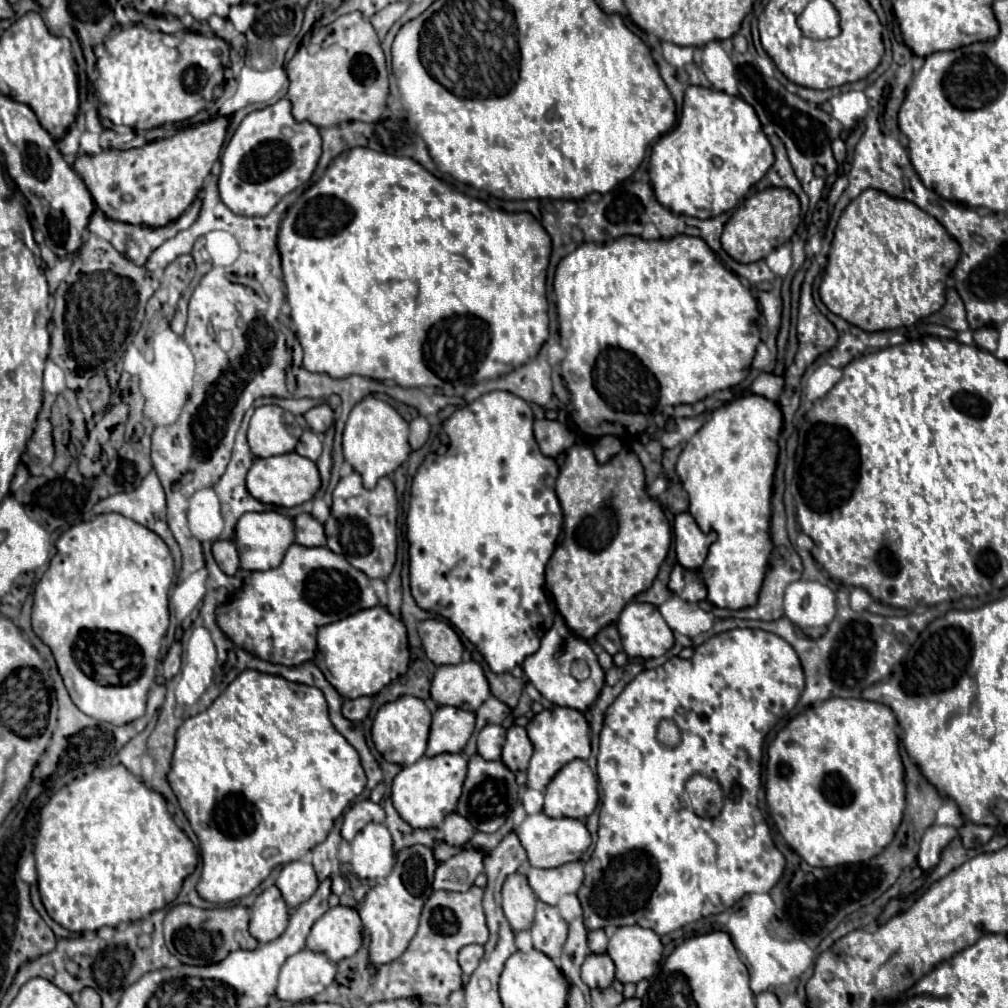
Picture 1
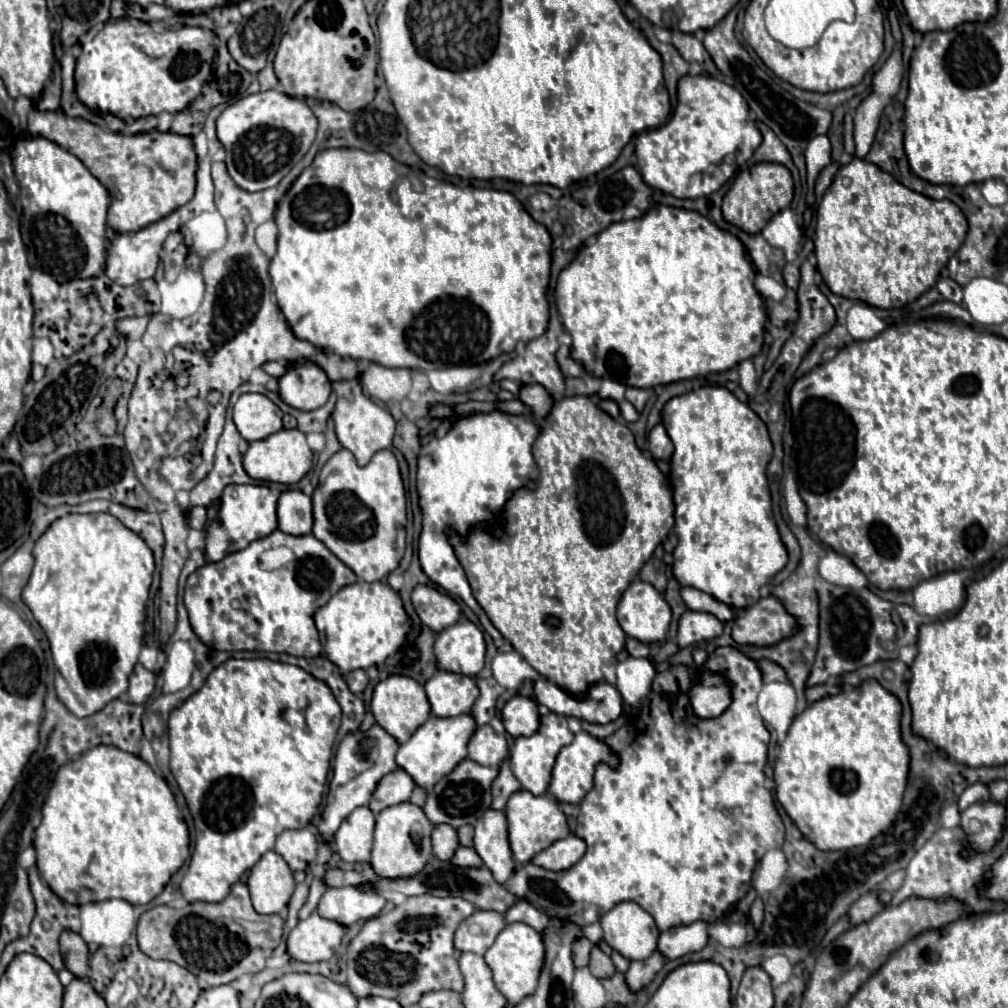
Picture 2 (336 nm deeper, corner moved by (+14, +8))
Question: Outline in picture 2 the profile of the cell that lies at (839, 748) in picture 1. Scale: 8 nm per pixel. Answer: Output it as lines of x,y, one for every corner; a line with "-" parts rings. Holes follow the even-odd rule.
865,680
857,687
851,687
851,692
841,692
835,696
821,698
819,702
807,706
791,724
785,742
779,748
779,756
775,760
775,784
777,784
777,800
785,808
785,812
791,816
795,826
801,830
803,836
807,836
819,850
847,850
855,846
865,846
869,840
873,840
877,834
881,834
885,828
889,828
895,820
895,816
901,810
901,798
907,786
907,774
909,774
909,748
905,746
901,738
901,702
899,698
885,690
877,680

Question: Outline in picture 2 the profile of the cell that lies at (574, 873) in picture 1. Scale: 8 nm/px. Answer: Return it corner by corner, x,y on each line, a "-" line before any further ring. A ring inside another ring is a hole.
571,834
567,838
553,842
543,852
539,852
533,858
533,864
541,866
545,870
567,870
585,854
585,850
587,850
585,840

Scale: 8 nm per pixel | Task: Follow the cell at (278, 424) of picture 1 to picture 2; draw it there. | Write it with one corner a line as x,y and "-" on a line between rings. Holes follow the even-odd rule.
241,394
233,406
233,422
247,442
279,432
281,418
283,412
265,394

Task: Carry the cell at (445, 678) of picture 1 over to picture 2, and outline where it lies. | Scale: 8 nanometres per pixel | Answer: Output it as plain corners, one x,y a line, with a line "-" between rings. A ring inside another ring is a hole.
469,620
457,622
437,634
435,656
441,668
475,678
485,662
483,632

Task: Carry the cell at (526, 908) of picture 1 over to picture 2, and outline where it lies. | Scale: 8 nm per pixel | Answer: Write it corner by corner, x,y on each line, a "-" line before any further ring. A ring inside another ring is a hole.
489,808
475,822
473,840
475,840
475,852
481,856
483,864
493,872
499,884
505,884
515,868
515,860
509,852
505,812

